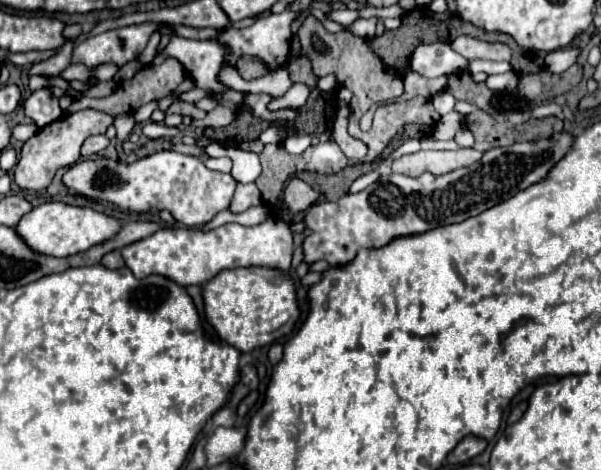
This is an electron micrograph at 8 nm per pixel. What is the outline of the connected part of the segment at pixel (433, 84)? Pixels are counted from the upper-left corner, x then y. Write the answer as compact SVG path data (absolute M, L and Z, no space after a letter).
M407 73L403 77L403 83L405 83L405 91L397 101L407 101L407 99L413 99L417 95L431 97L433 93L441 91L445 81L443 79L427 79L427 77L421 77L419 73Z

